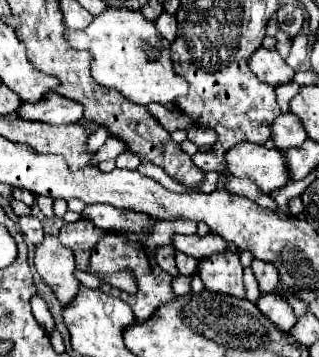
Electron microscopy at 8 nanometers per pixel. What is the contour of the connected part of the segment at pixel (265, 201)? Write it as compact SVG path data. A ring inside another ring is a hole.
M227 175L225 191L231 193L231 195L247 197L247 199L251 199L253 203L257 203L259 207L265 207L265 209L273 209L273 211L277 211L275 201L273 201L269 195L263 195L263 193L259 191L259 187L255 187L249 179L235 179L233 175Z

